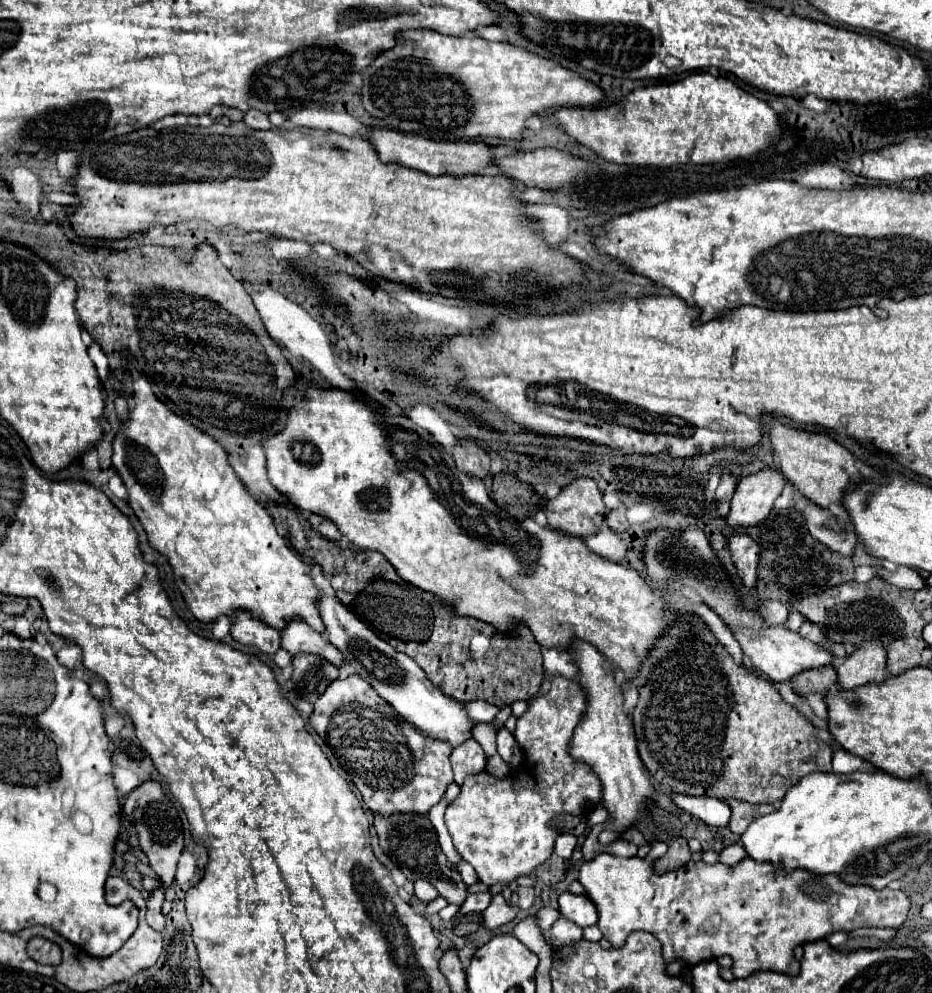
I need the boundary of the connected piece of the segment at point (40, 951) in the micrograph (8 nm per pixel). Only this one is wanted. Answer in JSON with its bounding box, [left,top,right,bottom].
[28,937,60,965]

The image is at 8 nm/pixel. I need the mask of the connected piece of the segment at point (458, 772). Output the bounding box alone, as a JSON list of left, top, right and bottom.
[450,739,486,785]

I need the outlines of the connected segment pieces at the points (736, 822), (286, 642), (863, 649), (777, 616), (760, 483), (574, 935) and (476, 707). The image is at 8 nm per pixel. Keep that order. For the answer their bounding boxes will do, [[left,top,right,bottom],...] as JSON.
[[728,799,774,835],[282,619,344,667],[838,639,886,689],[758,599,790,625],[728,469,786,529],[544,917,582,949],[462,699,500,723]]

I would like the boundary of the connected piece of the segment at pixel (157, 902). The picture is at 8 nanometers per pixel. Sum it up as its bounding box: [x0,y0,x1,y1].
[122,781,184,931]

